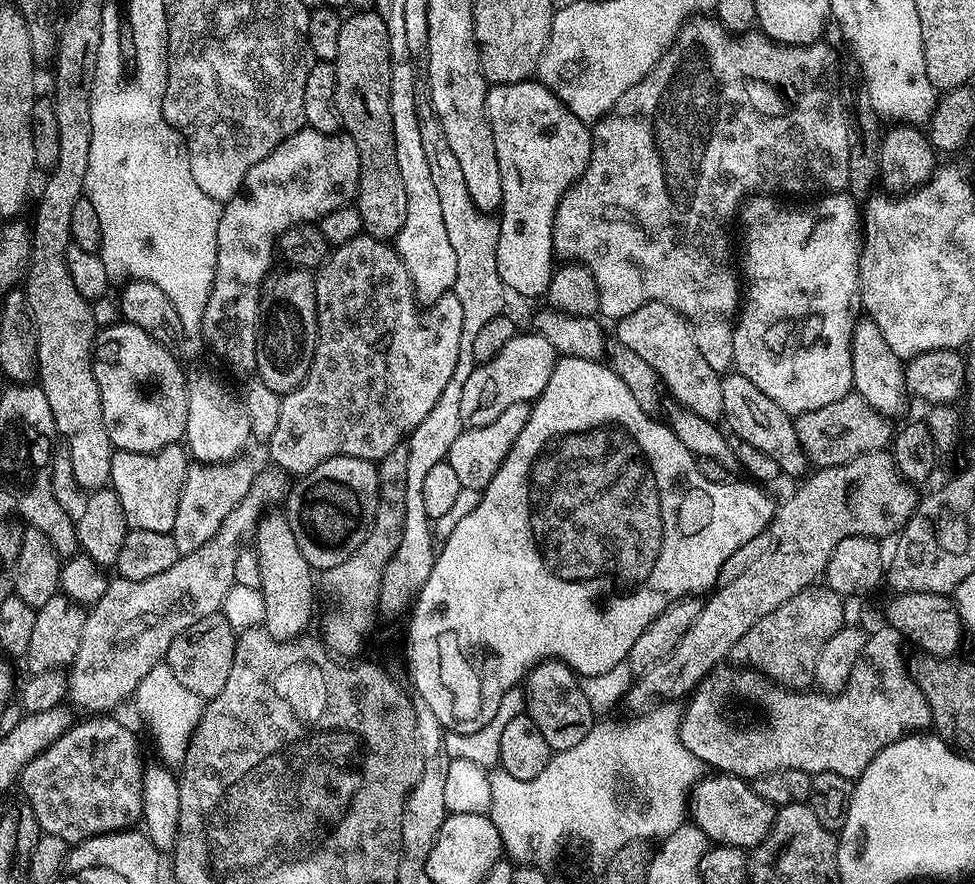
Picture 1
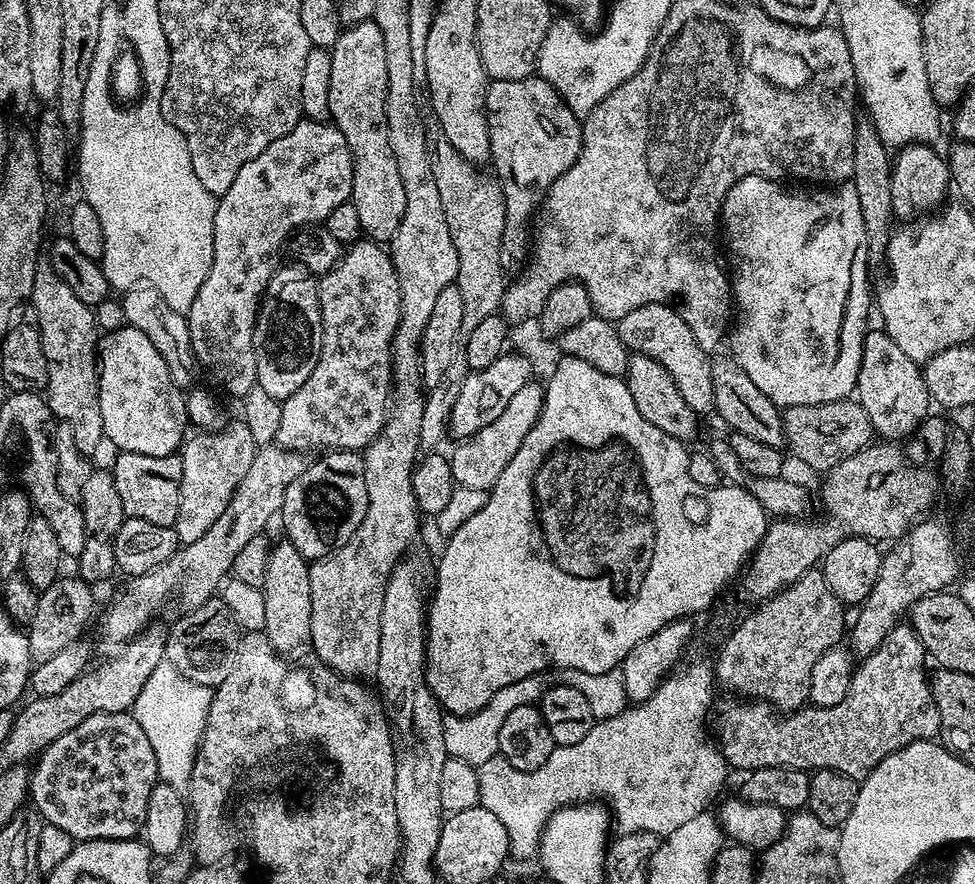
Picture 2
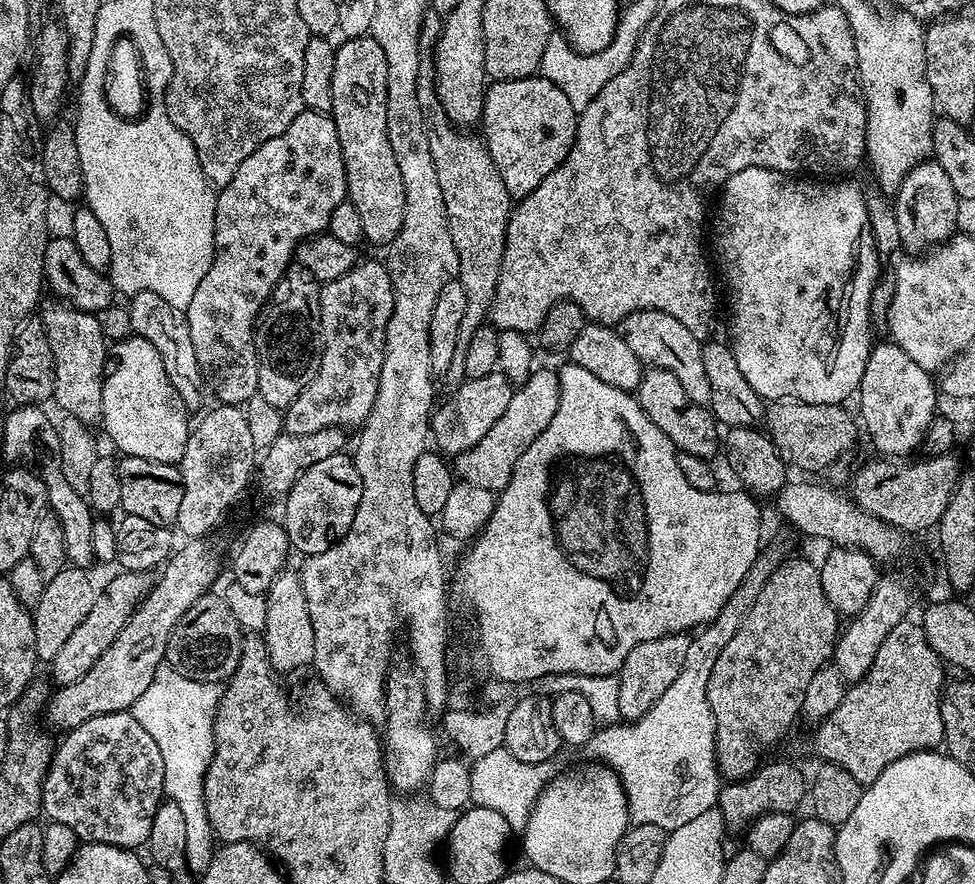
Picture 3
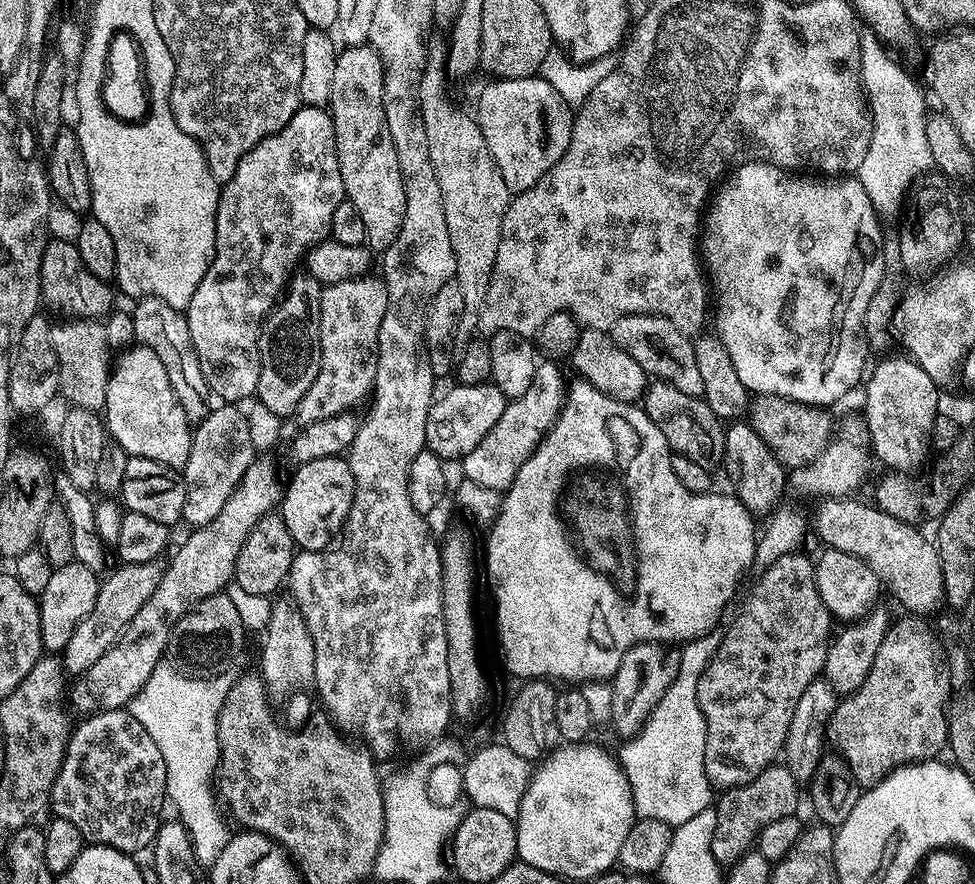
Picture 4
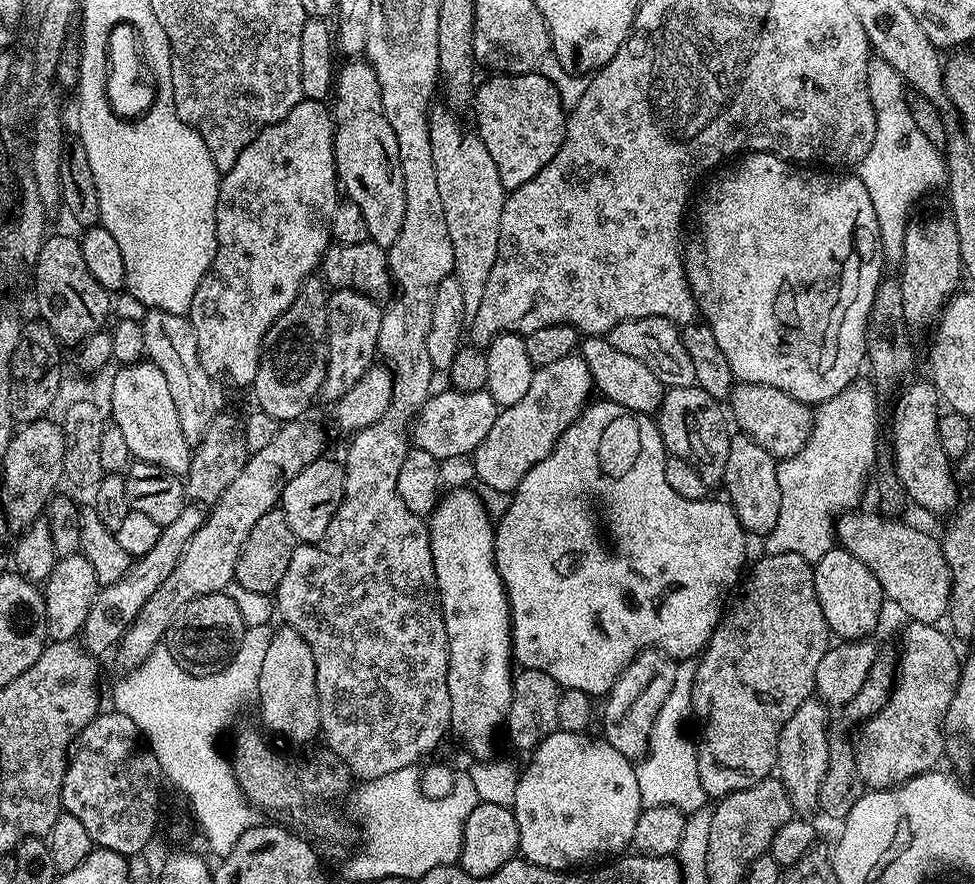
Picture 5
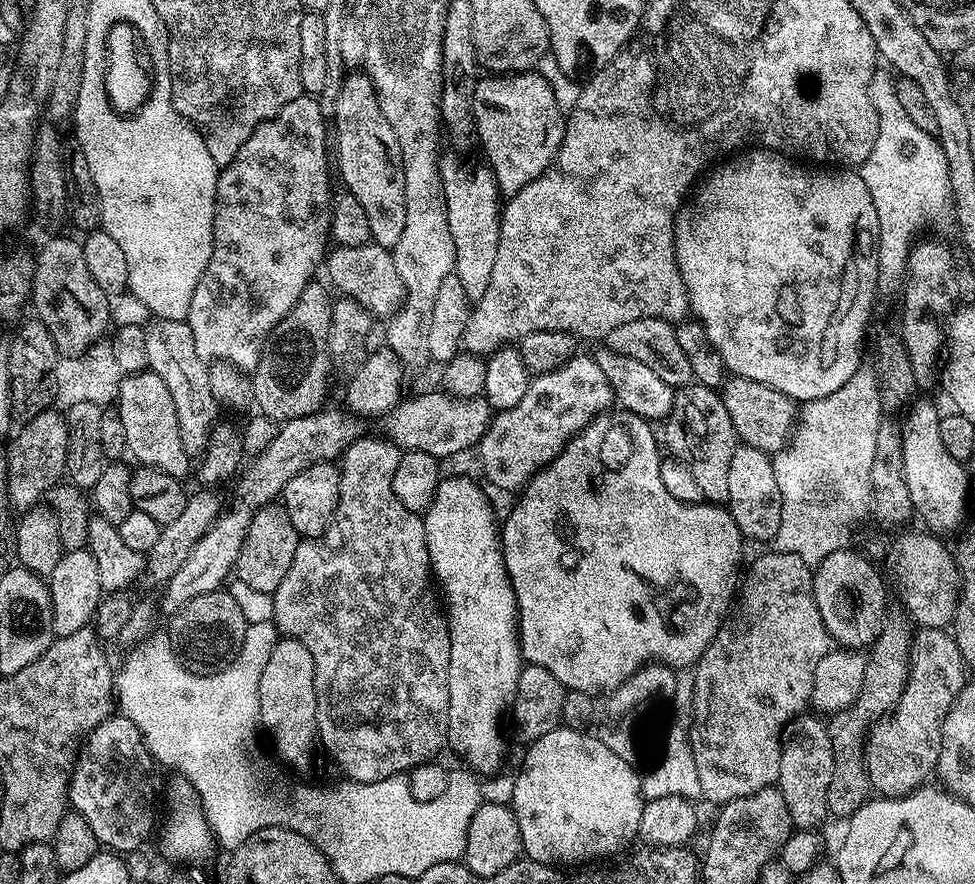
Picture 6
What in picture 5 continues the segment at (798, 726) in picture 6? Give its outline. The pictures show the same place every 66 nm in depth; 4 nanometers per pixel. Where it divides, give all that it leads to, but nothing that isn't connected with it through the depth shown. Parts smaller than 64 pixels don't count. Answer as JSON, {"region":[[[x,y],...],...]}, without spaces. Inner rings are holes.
{"region":[[[810,698],[790,714],[790,718],[782,726],[776,751],[776,767],[778,779],[786,786],[786,794],[792,803],[793,813],[812,814],[820,806],[822,782],[826,782],[826,770],[830,762],[830,746],[828,745],[828,712],[823,700]]]}

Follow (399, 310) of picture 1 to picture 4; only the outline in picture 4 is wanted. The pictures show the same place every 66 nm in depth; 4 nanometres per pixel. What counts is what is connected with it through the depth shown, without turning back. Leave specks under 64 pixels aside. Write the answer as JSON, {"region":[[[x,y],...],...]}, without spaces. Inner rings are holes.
{"region":[[[381,279],[340,280],[320,289],[319,336],[320,368],[318,376],[302,398],[298,409],[301,423],[312,423],[322,418],[336,416],[338,413],[353,409],[358,400],[364,399],[373,389],[377,374],[377,340],[382,318],[388,305],[388,289]]]}

